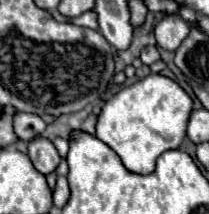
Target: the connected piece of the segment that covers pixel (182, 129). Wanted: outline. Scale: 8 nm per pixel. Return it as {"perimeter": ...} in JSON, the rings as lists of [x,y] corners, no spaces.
{"perimeter":[[[148,75],[106,101],[96,121],[96,139],[114,149],[128,171],[150,175],[156,169],[156,159],[184,141],[190,111],[192,99],[178,83],[162,75]]]}

